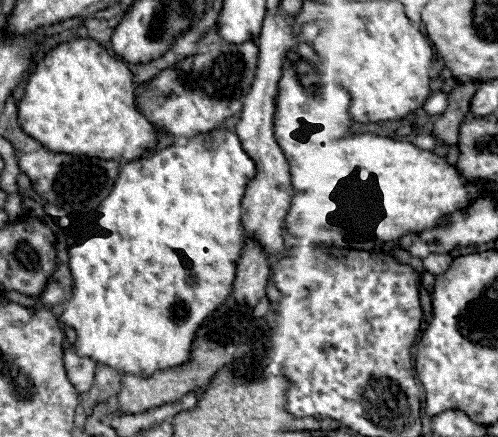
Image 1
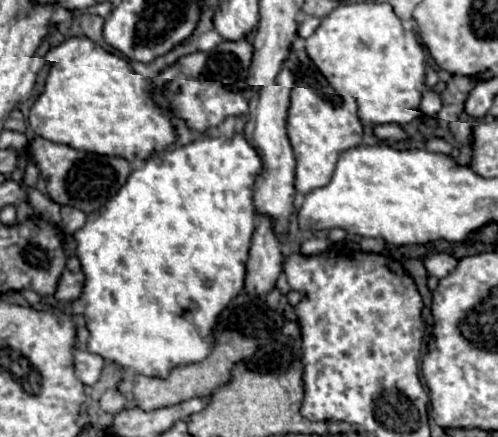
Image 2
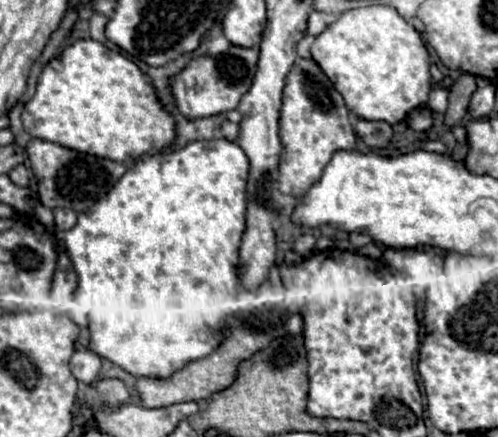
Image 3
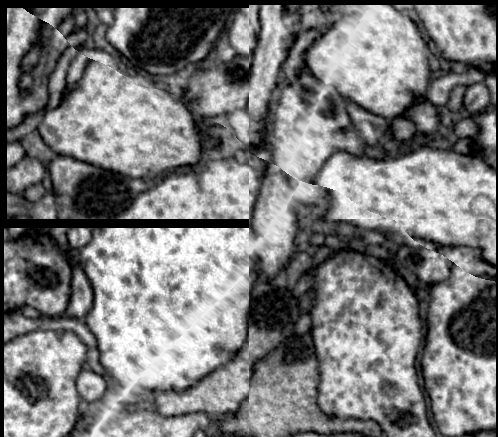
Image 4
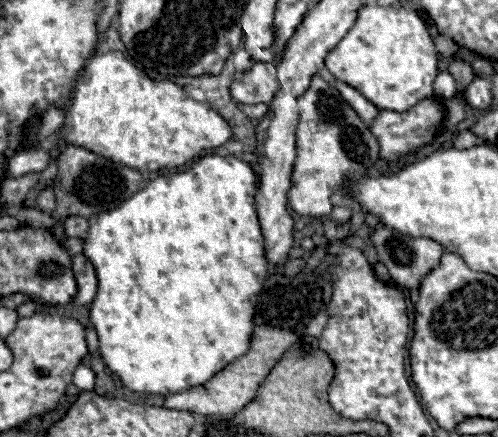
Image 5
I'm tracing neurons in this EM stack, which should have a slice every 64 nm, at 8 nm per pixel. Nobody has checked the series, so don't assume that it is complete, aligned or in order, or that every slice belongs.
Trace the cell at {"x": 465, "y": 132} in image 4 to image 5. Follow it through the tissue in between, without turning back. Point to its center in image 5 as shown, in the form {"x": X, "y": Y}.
{"x": 489, "y": 126}

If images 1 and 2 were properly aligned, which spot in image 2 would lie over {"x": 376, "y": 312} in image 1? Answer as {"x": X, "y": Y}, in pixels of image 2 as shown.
{"x": 384, "y": 316}

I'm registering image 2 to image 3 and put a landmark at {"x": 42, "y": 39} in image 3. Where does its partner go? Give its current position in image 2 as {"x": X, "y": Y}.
{"x": 38, "y": 38}

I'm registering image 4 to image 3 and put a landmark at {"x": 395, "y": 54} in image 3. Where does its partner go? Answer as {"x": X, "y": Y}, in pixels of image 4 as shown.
{"x": 392, "y": 50}

